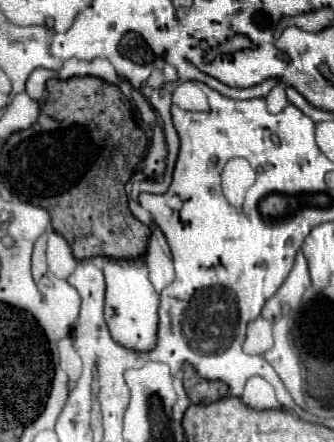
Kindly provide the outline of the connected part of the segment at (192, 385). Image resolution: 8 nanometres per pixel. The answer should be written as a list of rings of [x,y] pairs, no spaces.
[[[185,365],[185,389],[193,403],[211,403],[215,399],[221,399],[227,393],[221,381],[201,379],[191,365]]]

